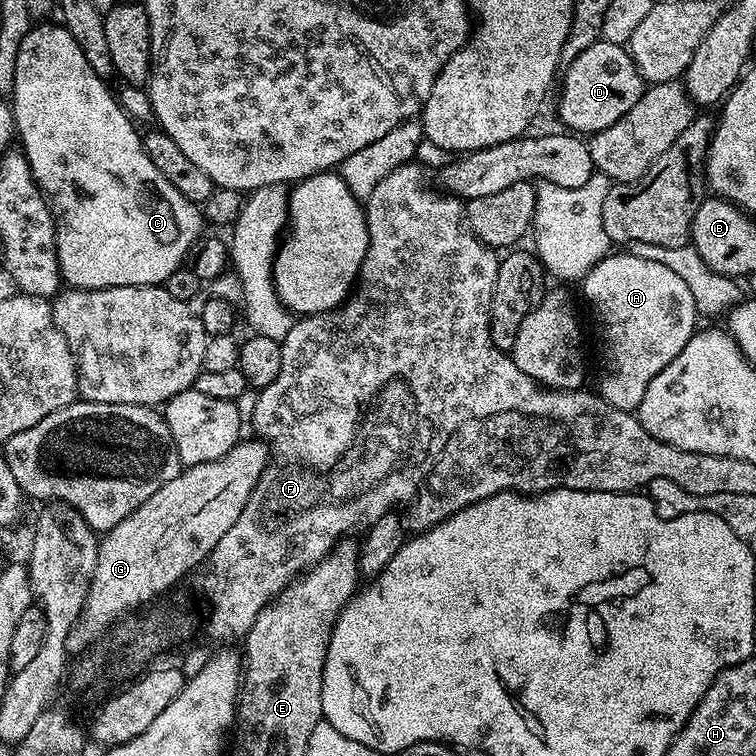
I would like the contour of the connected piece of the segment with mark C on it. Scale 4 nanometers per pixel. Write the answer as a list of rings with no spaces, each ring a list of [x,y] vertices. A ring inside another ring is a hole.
[[[37,23],[22,38],[21,46],[18,47],[17,68],[14,70],[10,103],[14,132],[18,137],[18,144],[19,140],[21,144],[19,147],[30,166],[32,176],[36,179],[36,185],[44,193],[52,214],[56,218],[56,253],[61,281],[68,288],[85,288],[86,290],[102,290],[110,286],[138,286],[139,284],[163,285],[164,280],[170,278],[170,274],[174,274],[174,270],[185,263],[190,246],[201,239],[205,231],[203,228],[206,228],[206,221],[202,215],[201,205],[186,199],[174,186],[170,186],[170,182],[166,182],[166,178],[162,178],[162,170],[158,170],[158,166],[154,166],[154,162],[150,162],[146,154],[141,133],[139,131],[136,133],[137,125],[125,112],[114,92],[108,89],[109,85],[106,81],[98,74],[94,74],[90,62],[86,62],[86,57],[78,47],[78,42],[74,42],[72,35],[59,23],[48,23]]]

